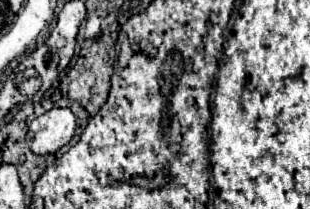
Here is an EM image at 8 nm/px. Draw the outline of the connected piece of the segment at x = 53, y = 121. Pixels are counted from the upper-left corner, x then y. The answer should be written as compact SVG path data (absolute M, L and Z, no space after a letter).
M52 108L30 124L30 150L34 154L54 154L66 146L76 130L76 116L70 108Z

